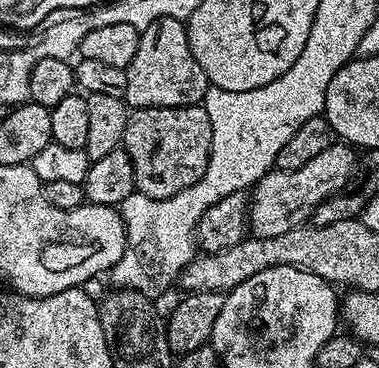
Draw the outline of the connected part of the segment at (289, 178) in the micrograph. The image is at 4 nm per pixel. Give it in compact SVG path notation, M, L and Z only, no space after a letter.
M336 141L329 145L322 153L313 157L305 165L301 165L299 171L280 171L272 169L265 177L261 177L255 184L249 195L249 227L258 237L281 237L281 233L289 233L289 229L297 229L304 226L310 220L311 214L331 195L336 195L355 173L357 166L356 152L351 152L342 141Z

